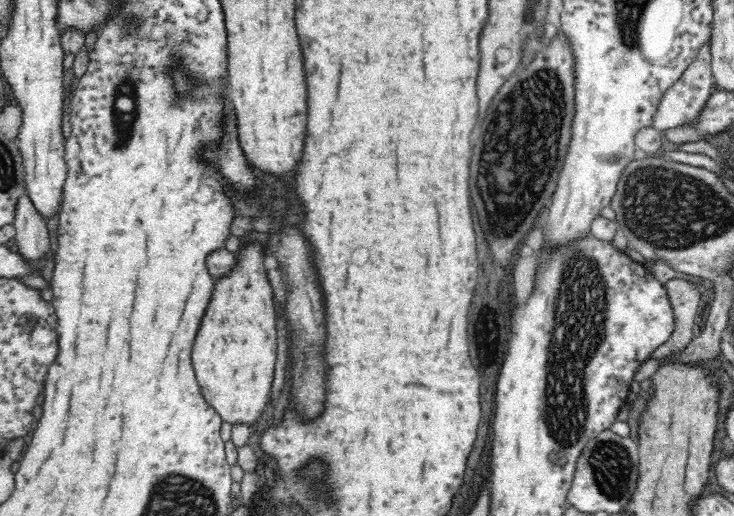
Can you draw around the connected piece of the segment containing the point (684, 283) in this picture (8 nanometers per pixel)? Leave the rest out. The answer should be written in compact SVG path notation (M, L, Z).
M674 278L663 285L673 308L675 327L670 338L650 354L650 359L654 360L666 358L668 354L687 346L693 339L692 326L698 312L698 302L703 296L700 286L689 280Z

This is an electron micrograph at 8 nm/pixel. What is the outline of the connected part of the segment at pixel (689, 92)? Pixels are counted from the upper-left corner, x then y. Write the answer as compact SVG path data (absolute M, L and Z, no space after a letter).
M708 42L700 49L692 64L682 72L681 78L664 92L658 106L656 106L654 118L652 118L652 126L660 133L666 128L674 128L674 126L680 126L680 124L686 124L686 122L694 122L698 118L700 110L704 108L706 100L710 98L715 87L711 60L710 42Z

